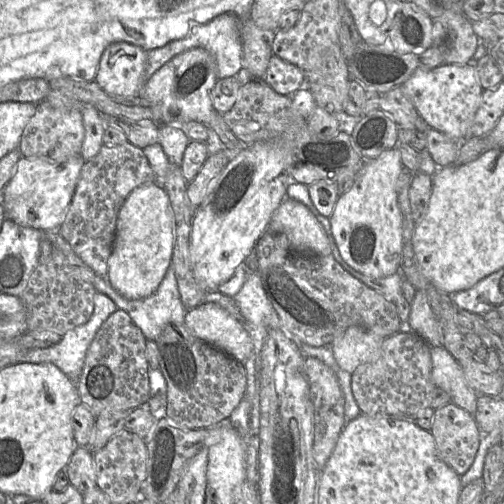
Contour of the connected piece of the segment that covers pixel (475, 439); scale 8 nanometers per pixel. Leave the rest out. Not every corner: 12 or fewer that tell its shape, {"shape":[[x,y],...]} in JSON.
{"shape":[[453,402],[434,410],[438,456],[462,476],[482,431]]}

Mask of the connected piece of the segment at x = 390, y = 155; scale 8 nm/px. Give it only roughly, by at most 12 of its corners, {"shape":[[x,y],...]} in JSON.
{"shape":[[397,148],[365,160],[329,217],[367,277],[401,271]]}

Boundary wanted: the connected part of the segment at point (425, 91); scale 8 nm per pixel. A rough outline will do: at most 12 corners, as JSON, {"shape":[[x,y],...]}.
{"shape":[[472,63],[419,68],[400,88],[456,141],[484,90]]}

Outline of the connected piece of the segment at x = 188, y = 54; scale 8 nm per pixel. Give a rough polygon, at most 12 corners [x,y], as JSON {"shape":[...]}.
{"shape":[[192,48],[147,79],[158,125],[209,125],[232,160],[244,145],[212,105],[214,56]]}

